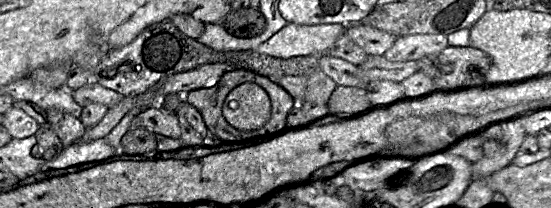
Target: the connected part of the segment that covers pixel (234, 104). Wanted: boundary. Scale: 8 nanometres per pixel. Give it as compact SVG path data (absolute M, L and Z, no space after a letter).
M253 82L242 83L227 95L222 106L222 114L237 130L257 130L270 118L270 97L261 86Z

